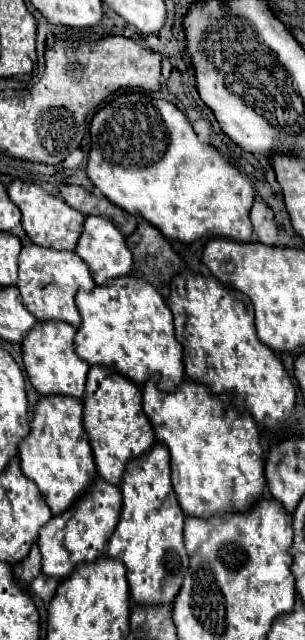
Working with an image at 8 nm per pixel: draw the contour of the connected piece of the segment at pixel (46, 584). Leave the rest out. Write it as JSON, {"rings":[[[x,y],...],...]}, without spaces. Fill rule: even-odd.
{"rings":[[[40,574],[40,576],[32,582],[32,592],[34,592],[40,600],[50,602],[52,596],[54,596],[54,592],[56,592],[56,586],[58,586],[58,580]]]}

